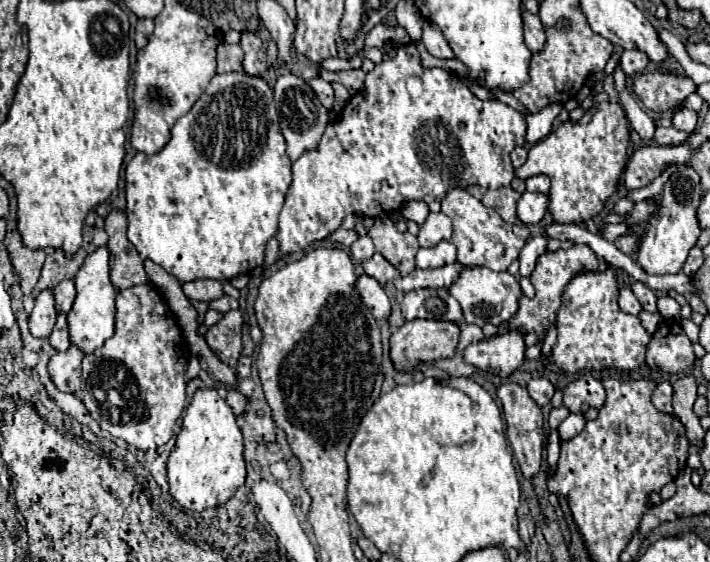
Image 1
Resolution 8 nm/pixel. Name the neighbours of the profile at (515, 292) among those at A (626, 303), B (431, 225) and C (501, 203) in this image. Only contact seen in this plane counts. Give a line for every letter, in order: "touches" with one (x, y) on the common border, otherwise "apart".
A: apart
B: apart
C: apart

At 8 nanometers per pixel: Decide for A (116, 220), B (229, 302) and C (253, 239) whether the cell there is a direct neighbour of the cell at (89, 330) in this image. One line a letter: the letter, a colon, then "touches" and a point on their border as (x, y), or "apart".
A: touches (109, 269)
B: apart
C: apart

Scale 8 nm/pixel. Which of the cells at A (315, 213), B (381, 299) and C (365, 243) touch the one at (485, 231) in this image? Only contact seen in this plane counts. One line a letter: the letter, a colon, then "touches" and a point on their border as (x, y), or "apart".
A: touches (451, 189)
B: apart
C: apart

